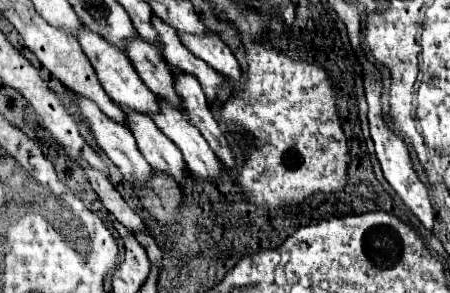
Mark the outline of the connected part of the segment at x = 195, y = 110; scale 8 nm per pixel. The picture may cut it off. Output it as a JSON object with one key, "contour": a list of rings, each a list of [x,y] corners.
{"contour":[[[188,72],[174,74],[174,88],[176,88],[176,94],[182,100],[182,108],[184,108],[186,116],[188,116],[188,120],[202,132],[202,136],[208,140],[214,154],[228,168],[234,166],[234,154],[228,148],[228,142],[226,142],[216,118],[212,116],[212,112],[210,112],[210,108],[206,104],[206,96],[204,96],[196,76],[192,76]]]}

